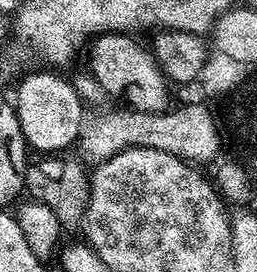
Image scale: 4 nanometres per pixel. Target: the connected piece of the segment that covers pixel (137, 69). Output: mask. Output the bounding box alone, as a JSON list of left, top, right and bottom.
[88,33,170,114]

